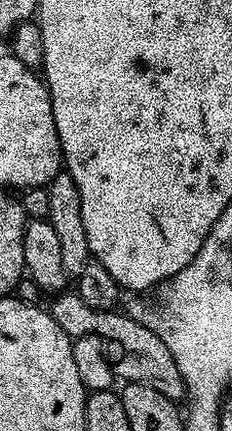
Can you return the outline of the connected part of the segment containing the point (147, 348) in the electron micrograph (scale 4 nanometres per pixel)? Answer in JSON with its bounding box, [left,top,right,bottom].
[49,290,187,402]

